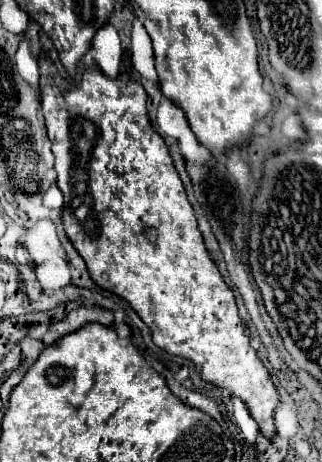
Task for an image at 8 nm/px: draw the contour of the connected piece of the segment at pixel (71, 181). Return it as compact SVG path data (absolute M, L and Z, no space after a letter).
M40 55L40 99L48 139L52 141L52 153L56 157L56 183L64 195L64 231L86 261L92 281L124 297L150 327L152 339L160 349L194 361L204 381L240 397L258 421L260 431L270 439L274 435L272 415L278 407L278 391L252 349L250 337L244 333L234 293L224 283L204 247L192 205L186 199L168 147L150 125L144 87L134 79L112 79L98 67L88 67L82 79L66 89L66 79L56 73L54 63L46 55Z

